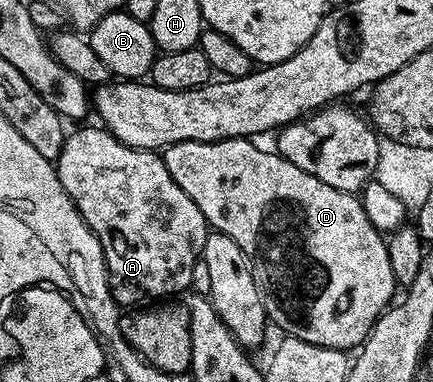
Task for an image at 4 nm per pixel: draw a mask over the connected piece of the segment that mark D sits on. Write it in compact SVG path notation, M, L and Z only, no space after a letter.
M250 138L222 139L212 143L181 141L162 148L161 154L165 161L165 169L169 169L173 181L177 181L177 185L181 185L181 189L185 189L185 193L189 193L189 201L193 201L193 205L197 205L197 209L201 209L201 213L207 218L208 228L214 229L218 234L229 237L233 241L237 241L237 245L241 245L251 266L253 281L259 290L263 307L267 310L267 318L274 326L276 323L283 330L281 332L284 336L299 338L311 345L325 346L344 352L350 349L349 347L358 348L367 338L372 325L379 320L379 316L396 298L397 284L393 277L393 269L389 265L387 239L384 232L379 231L369 221L362 202L352 192L333 189L333 185L325 185L325 181L317 181L317 177L305 173L305 169L297 169L297 165L293 165L274 150L271 150L272 152L262 151L255 143L258 142L252 141Z

